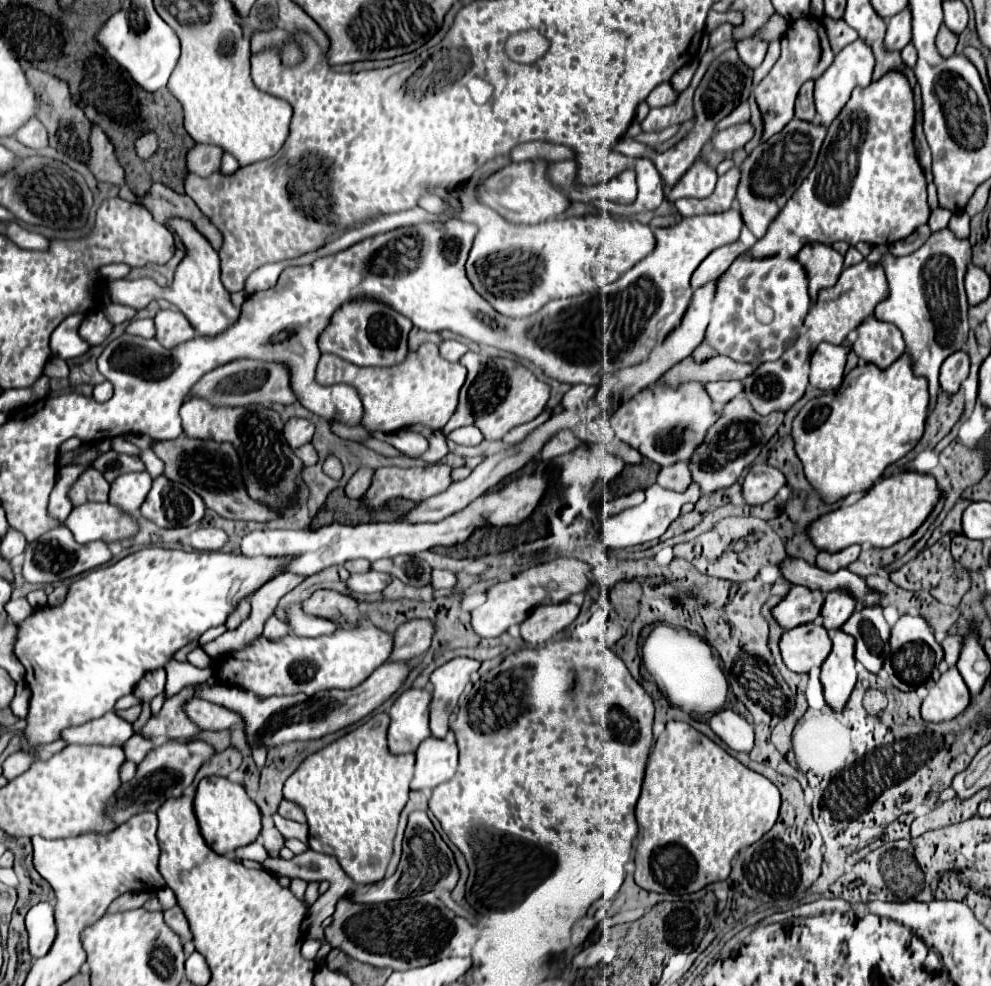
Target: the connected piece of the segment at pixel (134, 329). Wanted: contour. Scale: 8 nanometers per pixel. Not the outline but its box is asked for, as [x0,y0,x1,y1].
[126,320,154,338]

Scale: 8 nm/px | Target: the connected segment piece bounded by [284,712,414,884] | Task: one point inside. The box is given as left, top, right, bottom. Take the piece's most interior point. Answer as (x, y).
(352, 792)

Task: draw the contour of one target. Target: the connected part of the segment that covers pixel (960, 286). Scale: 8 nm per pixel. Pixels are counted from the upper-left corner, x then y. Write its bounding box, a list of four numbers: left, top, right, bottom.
[874,228,972,408]

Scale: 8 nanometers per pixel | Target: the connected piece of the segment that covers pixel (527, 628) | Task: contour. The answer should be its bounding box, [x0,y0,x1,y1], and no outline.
[520,602,580,646]

